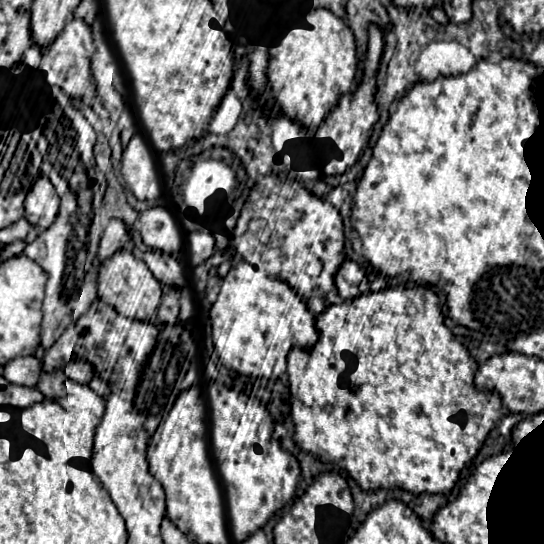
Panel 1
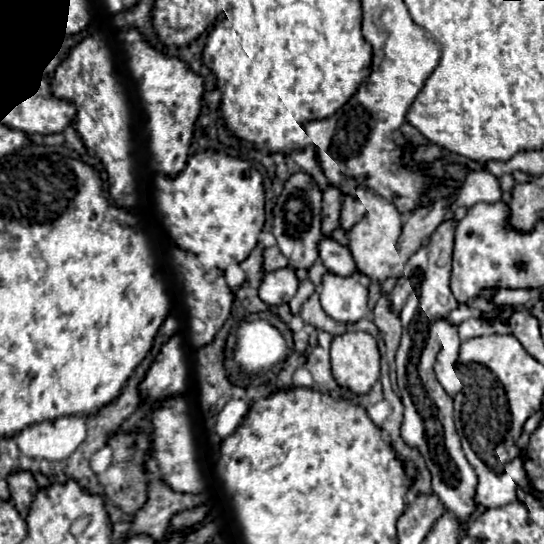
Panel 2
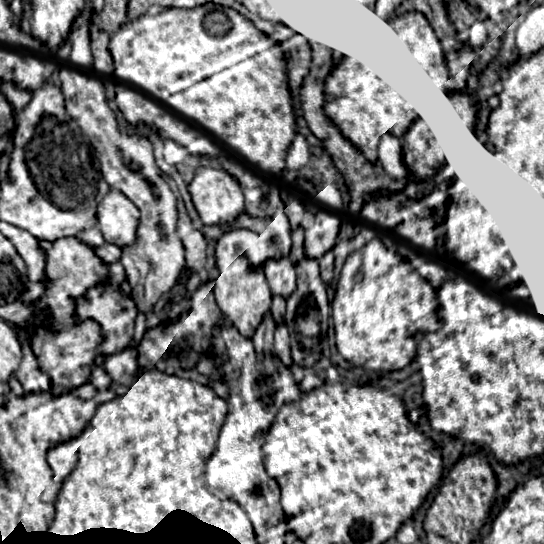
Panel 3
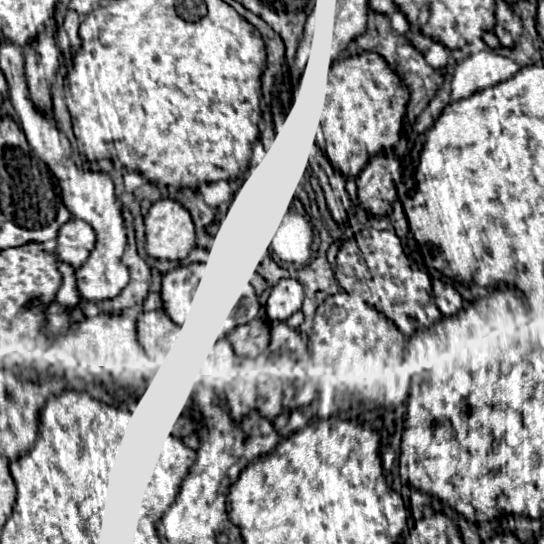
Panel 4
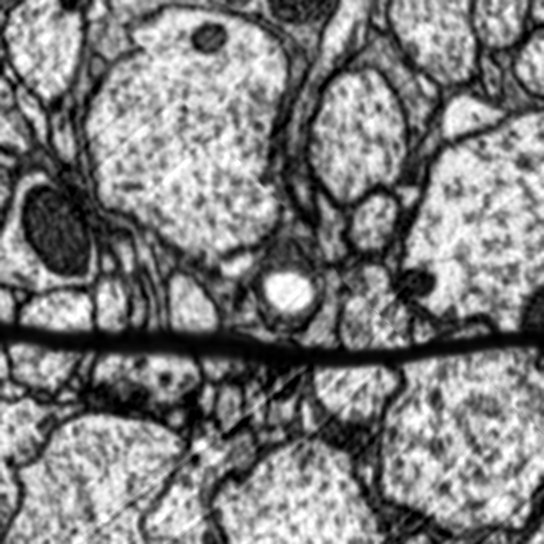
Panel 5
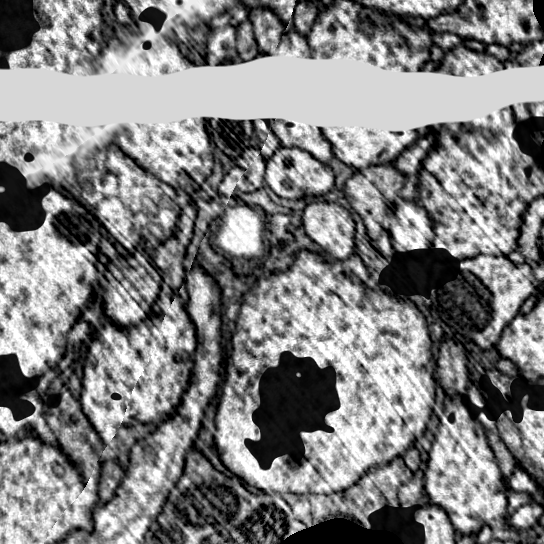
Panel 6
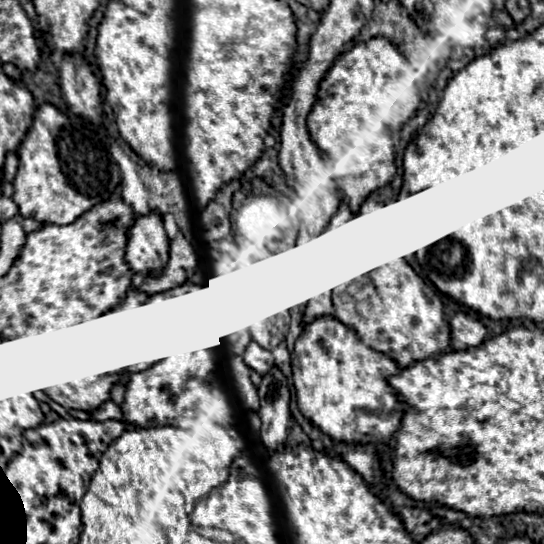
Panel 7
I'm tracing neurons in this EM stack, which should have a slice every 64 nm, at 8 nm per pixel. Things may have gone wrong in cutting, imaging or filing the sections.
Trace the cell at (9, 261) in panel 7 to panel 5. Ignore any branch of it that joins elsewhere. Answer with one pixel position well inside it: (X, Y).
(8, 310)

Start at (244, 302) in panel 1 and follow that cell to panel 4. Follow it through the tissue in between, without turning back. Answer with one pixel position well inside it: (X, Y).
(362, 361)

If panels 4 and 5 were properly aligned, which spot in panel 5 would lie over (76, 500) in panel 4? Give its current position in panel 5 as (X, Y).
(88, 500)

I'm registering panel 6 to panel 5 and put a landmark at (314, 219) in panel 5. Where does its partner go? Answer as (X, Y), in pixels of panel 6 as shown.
(194, 287)

